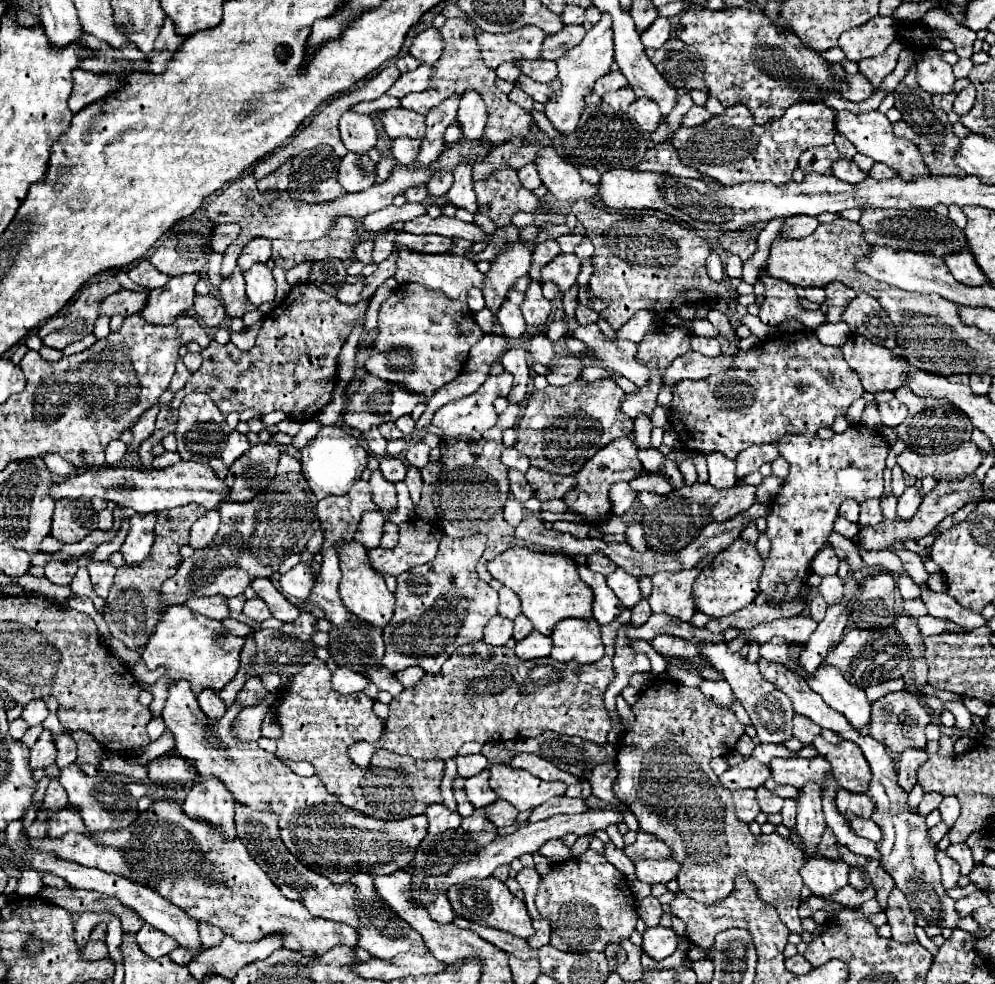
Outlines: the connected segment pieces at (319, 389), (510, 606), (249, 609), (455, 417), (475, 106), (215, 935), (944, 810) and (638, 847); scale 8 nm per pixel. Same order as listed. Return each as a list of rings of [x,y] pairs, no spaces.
[[[298,284],[292,286],[284,304],[274,308],[262,324],[256,346],[250,352],[238,352],[234,344],[220,346],[216,340],[210,342],[206,350],[202,350],[202,366],[192,374],[186,392],[204,392],[210,400],[224,412],[244,412],[254,410],[256,414],[268,412],[284,412],[296,420],[314,418],[330,400],[336,384],[336,364],[340,356],[340,348],[346,344],[352,328],[366,318],[368,302],[360,300],[360,304],[342,304],[334,296],[328,296],[314,284]]]
[[[500,588],[498,594],[500,594],[498,614],[508,618],[508,620],[514,620],[520,614],[520,600],[518,600],[518,596],[512,590],[508,590],[508,588]]]
[[[260,598],[246,600],[246,604],[244,604],[244,614],[246,614],[248,618],[252,618],[252,620],[258,620],[258,622],[264,622],[264,620],[272,618],[266,602],[260,600]]]
[[[502,372],[498,376],[488,376],[488,380],[480,386],[480,390],[476,390],[474,394],[460,398],[460,400],[452,400],[446,406],[442,406],[434,418],[432,424],[438,426],[446,436],[458,436],[458,434],[474,434],[474,432],[484,432],[488,428],[492,428],[496,424],[496,412],[494,412],[494,400],[498,396],[508,396],[508,392],[512,390],[512,376],[508,372]]]
[[[468,90],[460,100],[460,108],[456,116],[456,122],[462,128],[464,142],[480,140],[484,136],[486,120],[488,120],[488,114],[486,114],[484,100],[474,90]]]
[[[200,922],[198,924],[198,932],[200,932],[200,942],[202,942],[204,948],[216,946],[224,938],[224,932],[220,928],[216,928],[212,924],[206,924],[206,922]]]
[[[948,796],[948,798],[944,798],[942,802],[940,802],[940,816],[942,816],[942,822],[948,826],[948,828],[952,828],[954,826],[954,822],[956,822],[956,818],[958,818],[958,814],[960,814],[960,802],[958,802],[958,798],[952,798],[952,796]]]
[[[638,832],[636,842],[630,844],[630,846],[624,846],[624,854],[632,862],[638,862],[638,860],[662,860],[662,858],[668,858],[672,854],[672,850],[664,842],[660,842],[656,836],[646,834],[646,832]]]

